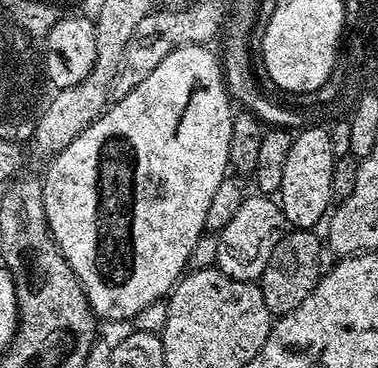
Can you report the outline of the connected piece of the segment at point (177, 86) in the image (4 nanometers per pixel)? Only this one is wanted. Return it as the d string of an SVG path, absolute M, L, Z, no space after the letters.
M187 45L178 51L170 51L170 55L166 55L166 59L162 59L162 63L158 63L158 67L154 67L154 71L150 71L150 75L146 75L146 79L142 79L138 87L123 94L117 105L116 102L109 104L94 124L86 127L86 131L78 134L61 153L51 158L49 165L52 166L49 167L48 174L43 174L44 206L52 237L70 263L74 275L78 275L92 312L97 318L131 322L143 309L150 307L155 301L167 298L173 285L189 268L188 260L194 251L194 243L198 243L198 239L205 236L204 224L210 211L210 202L214 200L214 191L218 191L218 183L222 183L222 179L230 173L228 156L234 116L221 58L217 54L215 57L210 50L208 45Z

